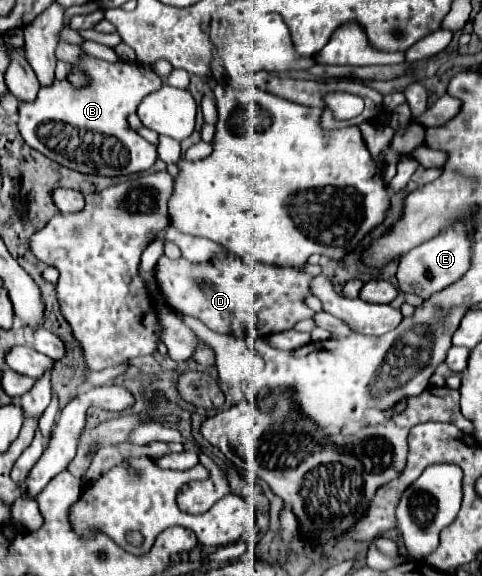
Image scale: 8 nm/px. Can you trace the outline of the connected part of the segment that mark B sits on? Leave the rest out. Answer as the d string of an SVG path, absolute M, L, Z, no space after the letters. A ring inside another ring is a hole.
M83 54L77 64L73 66L81 74L87 76L85 86L77 88L65 80L53 78L53 86L41 86L37 98L33 102L19 102L19 112L17 112L17 126L23 136L23 140L45 154L47 158L59 162L65 168L83 172L83 174L101 174L101 176L125 176L125 174L135 174L141 170L149 170L155 160L157 160L157 146L149 144L145 138L141 138L129 124L127 124L127 114L135 112L139 102L161 88L161 78L141 62L105 62L93 56ZM97 154L97 164L91 160L91 156Z

